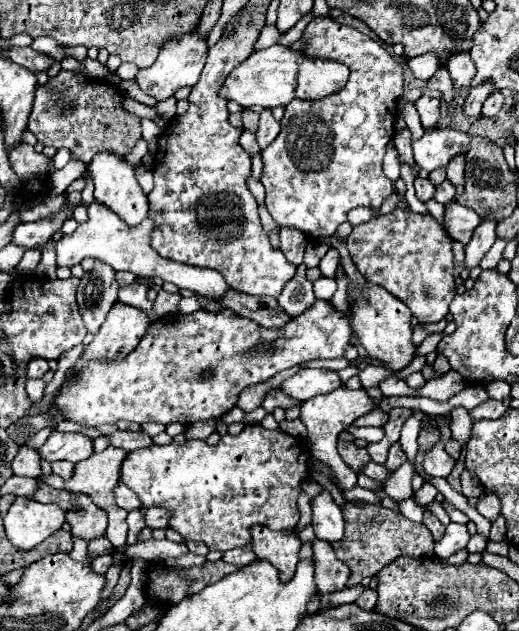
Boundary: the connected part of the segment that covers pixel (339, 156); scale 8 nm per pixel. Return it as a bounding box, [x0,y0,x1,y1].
[262,17,404,237]

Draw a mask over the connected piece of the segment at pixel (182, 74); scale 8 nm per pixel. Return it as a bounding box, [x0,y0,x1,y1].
[136,31,206,101]

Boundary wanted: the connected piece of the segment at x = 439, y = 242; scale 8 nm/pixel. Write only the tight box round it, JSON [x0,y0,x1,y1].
[346,209,456,323]

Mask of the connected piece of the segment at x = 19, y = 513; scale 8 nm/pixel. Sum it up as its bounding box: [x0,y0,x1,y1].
[4,497,64,549]

